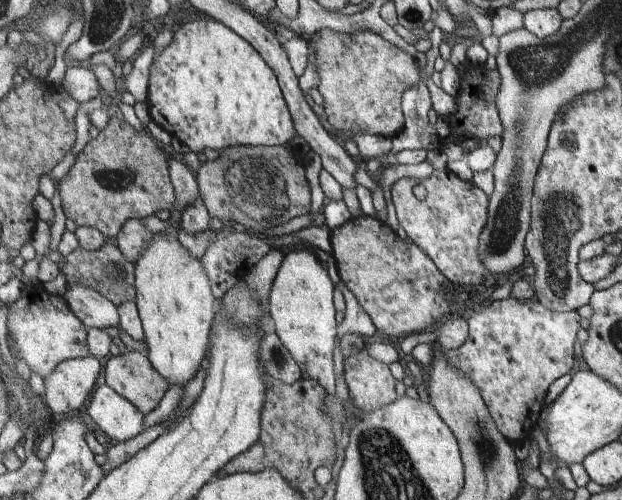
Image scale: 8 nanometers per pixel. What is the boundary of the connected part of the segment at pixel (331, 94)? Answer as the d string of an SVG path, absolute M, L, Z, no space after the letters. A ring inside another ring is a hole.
M321 29L308 42L316 44L319 92L324 98L327 120L337 131L388 137L402 131L406 124L402 96L422 80L415 59L370 31L351 35Z

